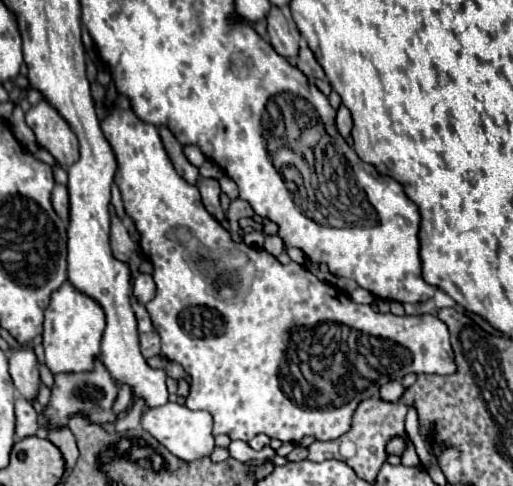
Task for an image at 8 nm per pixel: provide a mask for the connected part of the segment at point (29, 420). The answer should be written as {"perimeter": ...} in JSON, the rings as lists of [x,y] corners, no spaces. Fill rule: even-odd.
{"perimeter":[[[22,396],[16,398],[16,436],[26,438],[36,434],[38,422],[36,422],[36,412],[28,400]]]}

